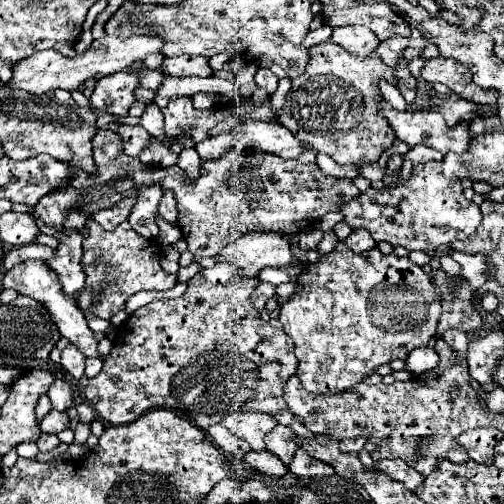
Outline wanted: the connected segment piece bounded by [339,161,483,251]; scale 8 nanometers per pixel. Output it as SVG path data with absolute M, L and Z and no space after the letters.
M429 161L429 163L421 163L415 165L411 171L411 177L395 187L383 187L383 189L367 189L363 193L359 193L357 197L353 197L349 203L343 203L339 207L343 221L351 227L351 229L367 229L371 233L371 237L381 243L387 241L393 247L401 245L409 251L435 251L437 247L445 242L445 237L469 237L477 231L479 223L481 223L481 211L473 201L467 201L463 195L463 187L459 181L449 181L445 179L445 175L441 173L441 163L437 161Z

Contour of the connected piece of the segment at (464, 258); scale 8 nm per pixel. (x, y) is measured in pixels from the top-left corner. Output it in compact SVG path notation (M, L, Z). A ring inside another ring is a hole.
M451 251L451 257L463 267L463 277L471 285L473 293L481 289L481 285L487 281L487 263L483 255L467 255L461 251Z

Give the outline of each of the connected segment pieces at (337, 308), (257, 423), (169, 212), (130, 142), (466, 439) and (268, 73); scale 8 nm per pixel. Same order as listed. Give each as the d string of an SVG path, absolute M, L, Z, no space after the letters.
M339 241L331 253L321 255L317 263L303 269L297 279L295 291L281 307L279 321L285 333L295 341L295 357L299 359L297 375L305 389L311 393L337 393L353 389L365 375L371 375L375 367L389 363L391 359L405 359L415 347L427 345L437 331L441 315L441 301L429 275L407 257L385 255L379 249L367 253L353 253L343 241Z
M233 413L223 419L223 427L227 427L235 437L253 445L253 451L263 451L263 437L277 425L277 421L267 413Z
M173 191L163 193L159 201L159 215L169 223L177 223L177 201L175 201Z
M121 125L117 135L121 137L123 143L123 153L137 157L139 151L147 145L149 141L149 133L141 127L141 125Z
M473 429L461 433L457 437L457 443L463 445L469 453L469 457L483 465L493 465L493 449L503 439L503 433L497 429Z
M259 69L257 75L255 75L255 83L259 87L263 87L265 91L269 91L269 93L277 91L277 77L275 77L275 73L271 69Z

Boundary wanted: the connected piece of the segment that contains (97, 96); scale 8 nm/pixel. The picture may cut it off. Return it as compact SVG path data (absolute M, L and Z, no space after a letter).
M113 73L97 81L93 95L89 97L91 109L99 113L127 117L131 103L135 101L135 87L139 79L135 73Z

